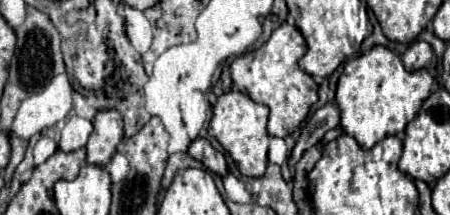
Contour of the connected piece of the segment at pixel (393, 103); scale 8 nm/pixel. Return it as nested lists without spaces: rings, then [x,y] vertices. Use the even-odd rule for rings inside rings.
[[[373,47],[367,55],[353,57],[345,63],[345,69],[337,83],[337,109],[341,113],[341,129],[353,137],[363,149],[371,149],[381,139],[397,135],[419,113],[423,101],[429,97],[433,77],[427,69],[407,71],[397,53],[387,47]]]

